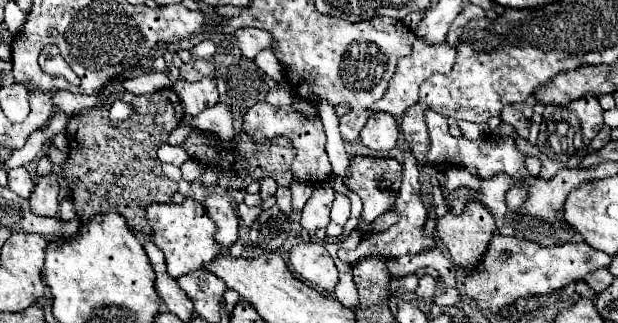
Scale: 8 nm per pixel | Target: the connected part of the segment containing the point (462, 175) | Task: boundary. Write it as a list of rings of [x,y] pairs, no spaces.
[[[448,167],[445,174],[447,176],[446,188],[449,191],[453,191],[461,186],[469,186],[472,189],[480,188],[479,176],[470,174],[465,168]]]

